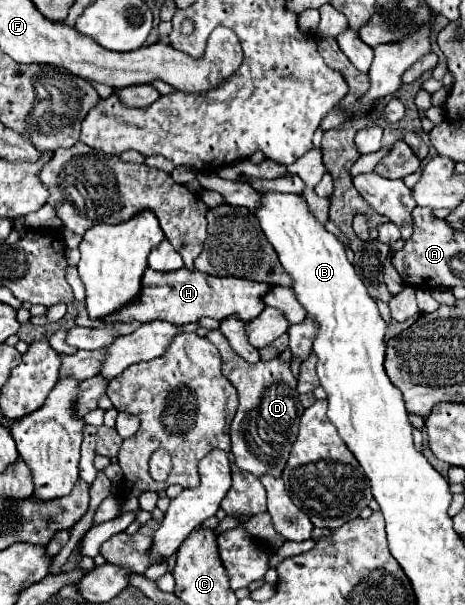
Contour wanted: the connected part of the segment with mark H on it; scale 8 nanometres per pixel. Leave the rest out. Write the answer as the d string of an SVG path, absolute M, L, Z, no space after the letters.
M151 268L145 270L141 282L141 298L133 302L133 306L125 306L125 310L117 310L117 314L109 314L109 318L101 318L105 322L153 322L167 320L173 324L197 322L203 316L223 320L231 314L237 314L241 320L249 322L261 314L265 308L261 296L269 290L269 284L253 282L245 278L219 278L211 274L203 274L197 270L175 270L175 272L155 272Z

